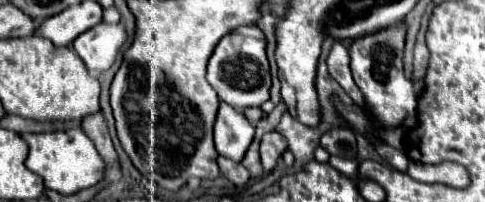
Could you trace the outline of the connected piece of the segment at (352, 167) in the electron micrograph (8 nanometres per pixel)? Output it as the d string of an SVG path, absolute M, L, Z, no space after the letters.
M330 157L328 161L334 169L338 169L340 173L344 173L346 177L350 179L355 178L358 175L358 161L356 159L342 159L342 157Z

